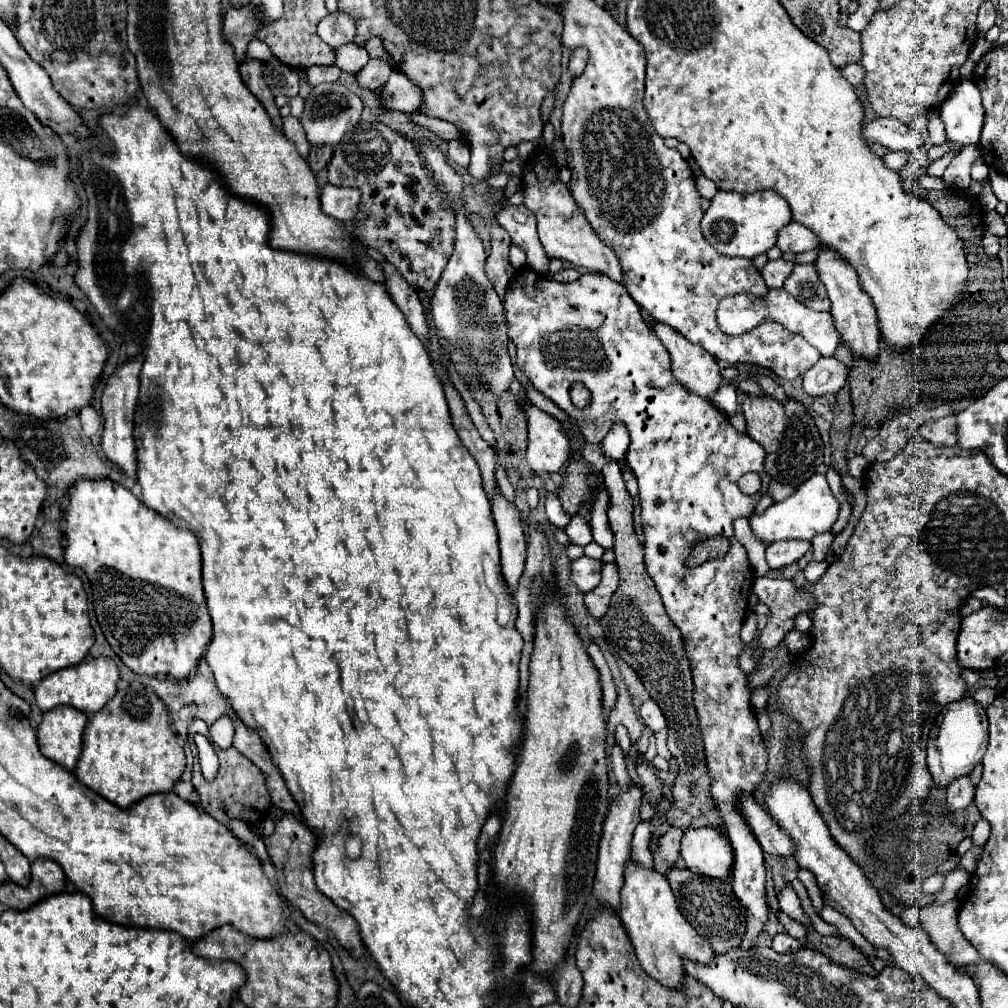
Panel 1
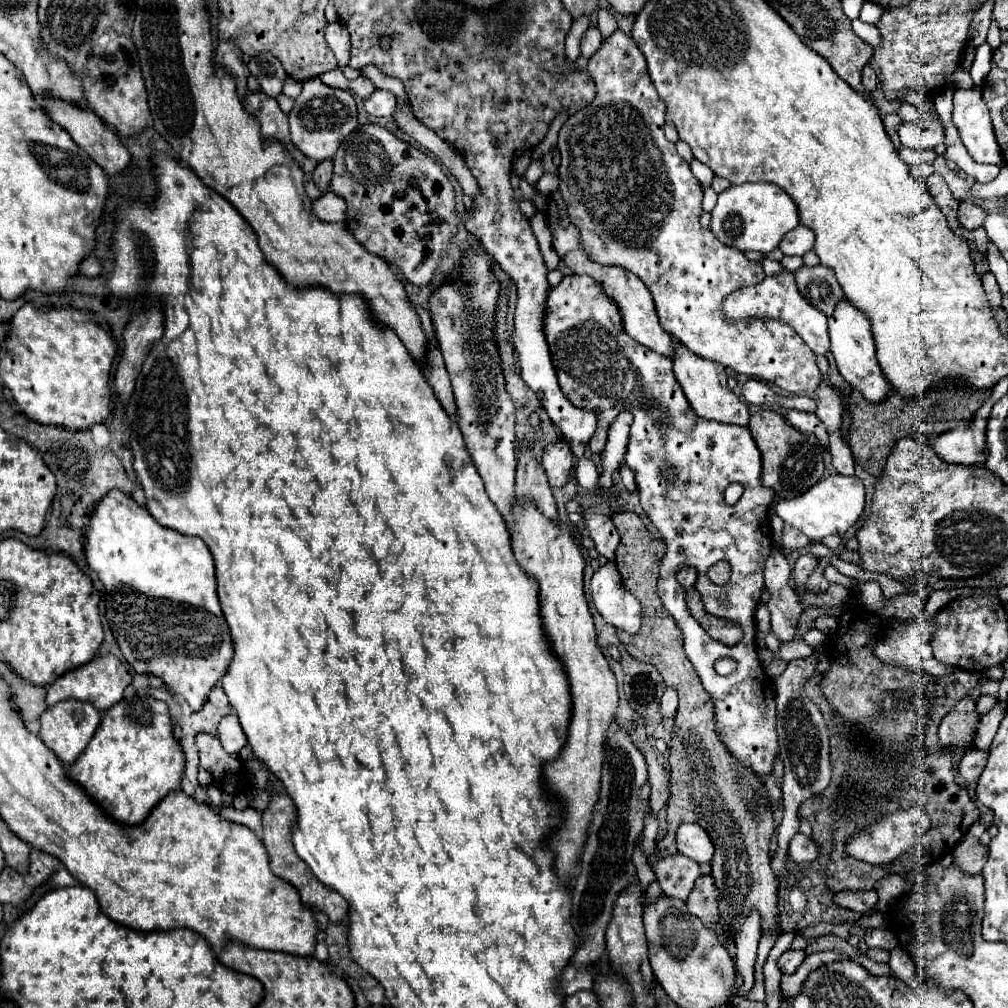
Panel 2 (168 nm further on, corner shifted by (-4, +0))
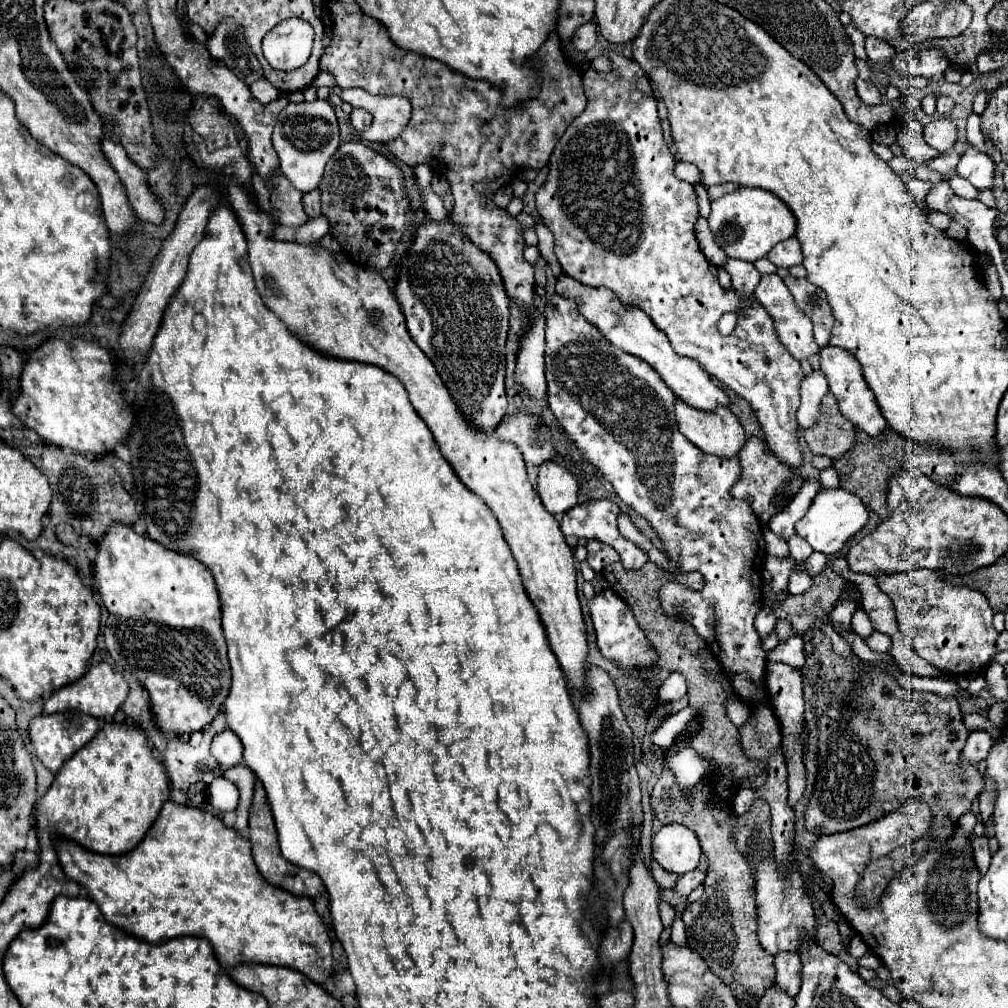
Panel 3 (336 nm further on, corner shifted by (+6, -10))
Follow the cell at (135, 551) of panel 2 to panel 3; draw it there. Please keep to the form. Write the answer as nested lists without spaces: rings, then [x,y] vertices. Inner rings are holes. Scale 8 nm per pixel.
[[[111,523],[97,541],[93,579],[107,611],[115,615],[107,619],[107,651],[119,669],[135,675],[149,691],[157,727],[167,735],[207,729],[221,711],[231,685],[227,643],[221,631],[221,605],[209,569],[189,555],[169,551],[147,535],[135,533],[131,525]]]

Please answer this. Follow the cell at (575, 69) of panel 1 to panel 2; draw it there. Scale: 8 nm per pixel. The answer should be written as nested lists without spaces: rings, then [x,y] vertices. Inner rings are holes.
[[[589,25],[589,29],[583,33],[583,39],[581,39],[581,55],[583,57],[591,57],[601,45],[601,33],[595,25]]]

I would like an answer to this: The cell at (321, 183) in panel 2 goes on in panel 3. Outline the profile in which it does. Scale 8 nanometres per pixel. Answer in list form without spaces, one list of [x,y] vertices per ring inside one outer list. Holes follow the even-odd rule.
[[[313,189],[309,193],[303,193],[303,207],[309,217],[321,215],[321,191]]]

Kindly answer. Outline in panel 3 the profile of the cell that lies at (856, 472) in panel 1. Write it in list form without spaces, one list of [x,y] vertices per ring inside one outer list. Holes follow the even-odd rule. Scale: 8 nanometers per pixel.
[[[821,489],[807,515],[795,523],[795,531],[799,537],[803,537],[809,545],[813,545],[815,551],[821,551],[825,555],[837,555],[843,545],[867,523],[867,509],[861,503],[861,499],[845,489]]]

